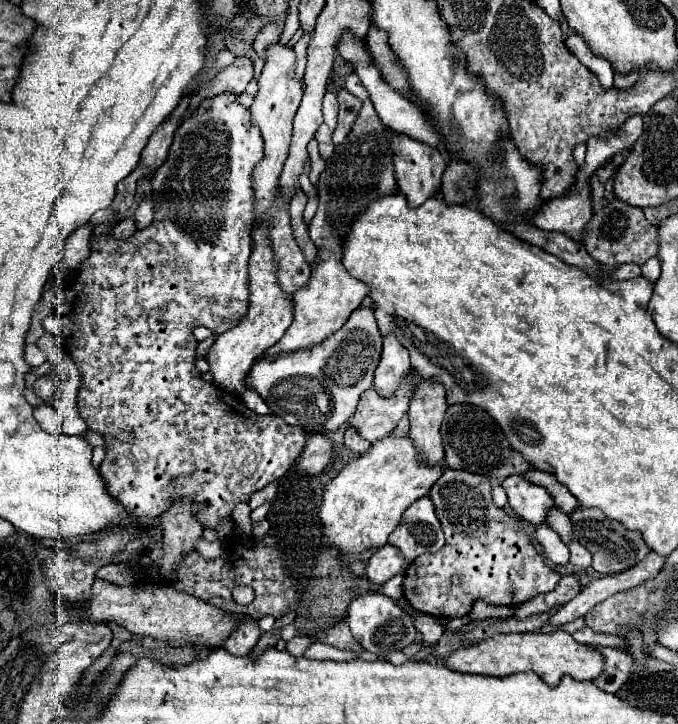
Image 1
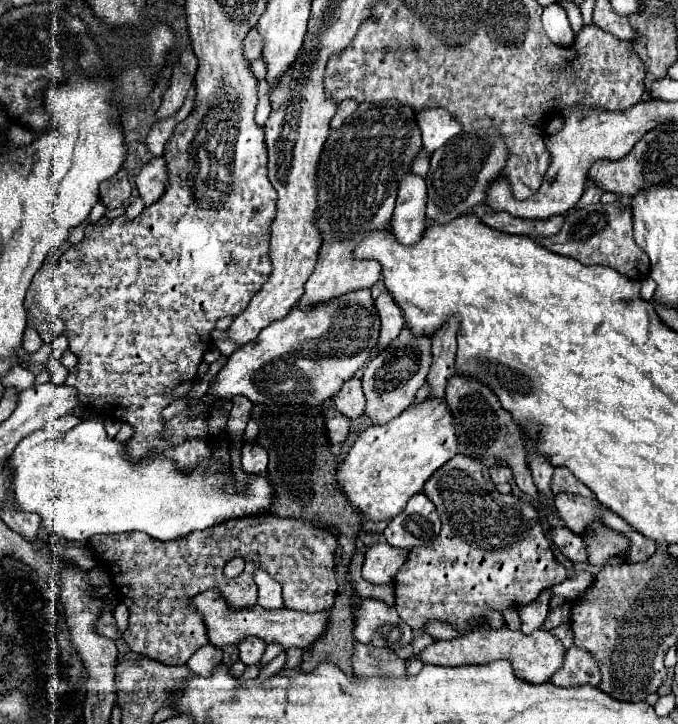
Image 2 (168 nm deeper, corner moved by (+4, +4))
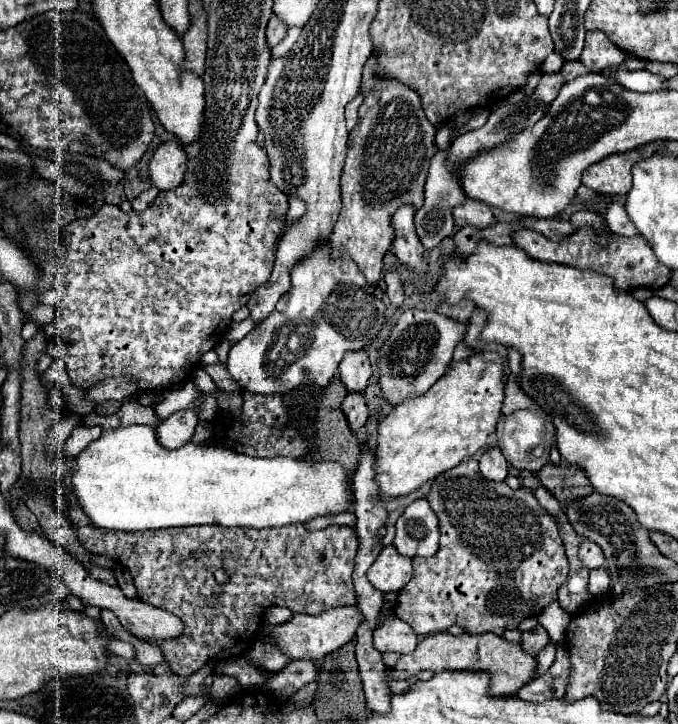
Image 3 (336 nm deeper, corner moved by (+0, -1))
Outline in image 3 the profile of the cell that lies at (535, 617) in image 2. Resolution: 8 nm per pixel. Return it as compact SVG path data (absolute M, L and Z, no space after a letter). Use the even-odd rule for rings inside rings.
M536 627L534 631L522 635L522 649L532 657L536 657L546 645L548 645L548 633L544 627Z

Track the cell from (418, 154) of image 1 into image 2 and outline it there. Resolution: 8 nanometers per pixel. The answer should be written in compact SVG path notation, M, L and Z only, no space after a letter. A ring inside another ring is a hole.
M412 168L402 176L398 186L396 208L390 220L398 242L414 244L420 240L426 226L426 184L414 176Z

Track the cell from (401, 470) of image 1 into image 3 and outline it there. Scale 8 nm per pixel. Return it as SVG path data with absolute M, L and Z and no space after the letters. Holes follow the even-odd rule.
M474 353L462 361L452 361L452 365L448 367L448 371L422 395L416 395L416 397L410 397L408 401L404 401L402 405L396 405L392 409L392 413L380 423L380 429L378 429L378 449L376 449L376 481L378 481L378 487L380 487L380 495L408 495L410 491L414 491L416 487L420 487L422 483L426 483L428 479L432 477L438 477L440 473L456 467L458 463L462 463L464 459L472 457L478 449L482 449L486 445L486 439L490 433L494 433L496 429L496 421L500 417L500 407L502 407L502 401L504 401L504 359L498 355L498 353Z

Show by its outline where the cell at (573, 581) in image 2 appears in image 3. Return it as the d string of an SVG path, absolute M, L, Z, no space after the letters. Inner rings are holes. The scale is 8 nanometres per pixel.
M554 601L552 605L548 605L540 615L538 615L538 621L540 625L544 625L548 629L548 635L550 635L550 643L560 643L564 639L564 633L566 633L566 627L570 623L570 615L558 605L558 601Z

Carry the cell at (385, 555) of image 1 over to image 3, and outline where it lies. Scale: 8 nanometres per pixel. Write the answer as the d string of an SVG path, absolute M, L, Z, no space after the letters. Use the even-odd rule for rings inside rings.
M388 545L368 569L366 577L382 593L400 591L412 577L412 559L400 555L394 545Z

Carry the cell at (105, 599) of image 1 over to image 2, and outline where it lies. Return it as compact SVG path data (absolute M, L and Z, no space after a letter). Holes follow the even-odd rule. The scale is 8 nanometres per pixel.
M208 590L208 592L202 592L202 594L194 596L192 604L202 614L204 626L206 626L206 634L208 634L208 642L214 648L222 648L226 644L238 644L238 640L244 640L246 636L258 636L264 642L278 642L284 648L290 648L290 646L306 648L326 628L326 612L304 614L304 612L294 612L294 610L288 610L288 608L264 610L262 606L232 610L218 590Z

